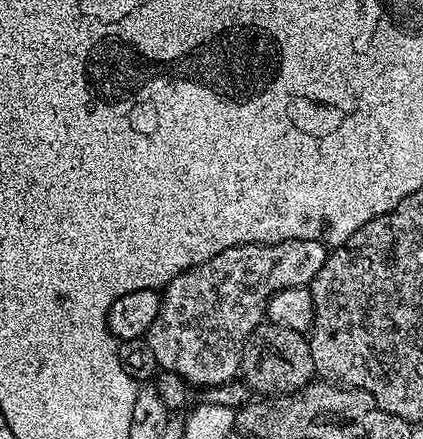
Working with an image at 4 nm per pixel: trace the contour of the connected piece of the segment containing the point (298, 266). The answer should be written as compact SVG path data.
M286 240L285 242L274 242L272 244L258 244L255 242L254 244L242 244L241 246L226 248L222 252L218 252L218 256L214 256L210 260L206 260L186 272L182 272L177 278L170 280L167 286L163 287L160 307L158 308L158 317L155 318L154 324L150 324L146 335L146 340L154 352L154 360L156 361L157 367L159 367L160 370L169 370L178 376L182 376L182 380L186 380L189 386L193 388L199 388L199 386L211 388L233 381L240 373L242 348L246 344L246 340L265 321L268 301L270 301L279 290L285 290L291 286L308 286L312 283L314 276L318 272L318 268L322 268L322 264L326 264L329 253L329 247L318 240Z

